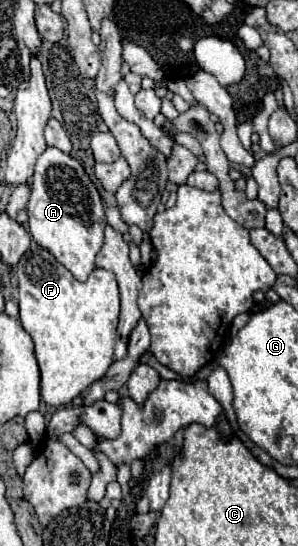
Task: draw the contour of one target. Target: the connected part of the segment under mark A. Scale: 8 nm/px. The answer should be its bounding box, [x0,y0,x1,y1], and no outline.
[27,147,107,281]

